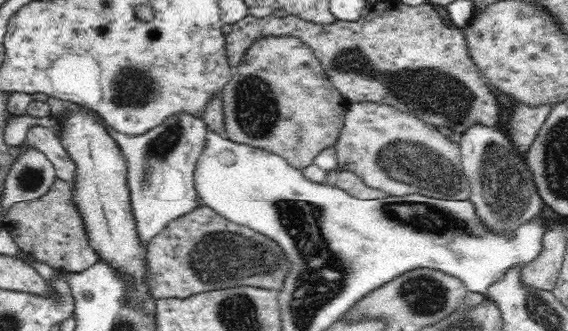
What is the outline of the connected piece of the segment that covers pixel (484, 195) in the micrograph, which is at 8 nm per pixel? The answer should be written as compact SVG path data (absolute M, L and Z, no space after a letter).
M472 124L461 134L461 166L470 183L470 203L474 205L481 223L489 230L510 238L518 226L540 218L546 205L538 194L525 158L504 132L483 124Z

